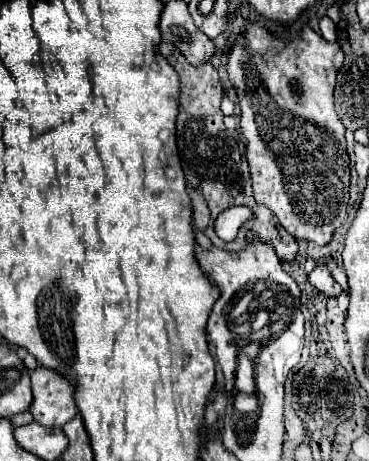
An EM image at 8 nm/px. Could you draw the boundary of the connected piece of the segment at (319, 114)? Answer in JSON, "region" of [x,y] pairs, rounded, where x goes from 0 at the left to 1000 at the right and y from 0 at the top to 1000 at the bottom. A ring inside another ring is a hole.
{"region":[[[675,52],[669,69],[648,78],[626,104],[615,152],[626,178],[642,187],[653,221],[653,286],[669,308],[664,338],[686,395],[691,434],[724,447],[762,482],[762,490],[805,521],[843,521],[854,529],[892,529],[902,499],[930,482],[946,438],[946,338],[935,317],[935,273],[913,256],[902,226],[902,195],[919,148],[930,143],[930,108],[908,91],[886,91],[837,56],[794,91],[740,82],[718,61]]]}

